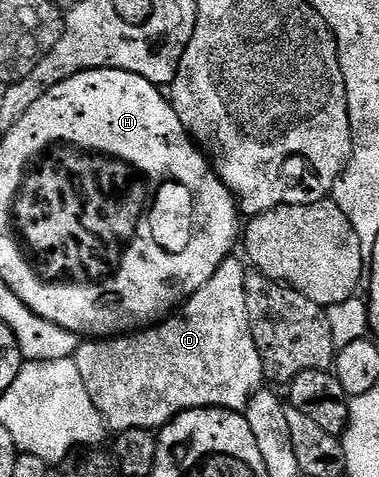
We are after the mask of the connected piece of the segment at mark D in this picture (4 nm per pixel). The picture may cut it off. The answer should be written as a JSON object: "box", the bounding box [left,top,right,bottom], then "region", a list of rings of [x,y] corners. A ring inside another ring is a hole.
{"box":[75,257,265,433],"region":[[[237,257],[225,259],[223,265],[219,265],[219,269],[215,269],[215,273],[211,273],[211,281],[207,281],[207,285],[199,288],[190,299],[186,299],[176,311],[162,319],[160,323],[140,331],[126,333],[120,337],[85,341],[78,346],[75,358],[79,377],[83,377],[83,385],[87,385],[87,393],[91,393],[91,401],[95,401],[95,409],[99,409],[99,413],[105,418],[105,426],[110,432],[116,433],[144,427],[160,429],[166,423],[170,423],[176,415],[181,415],[185,411],[193,411],[197,407],[222,407],[225,411],[244,412],[253,394],[262,390],[265,370],[263,361],[259,357],[259,349],[255,345],[255,337],[251,337],[251,325],[247,317],[247,289],[245,288],[247,267],[240,258],[238,259]]]}

